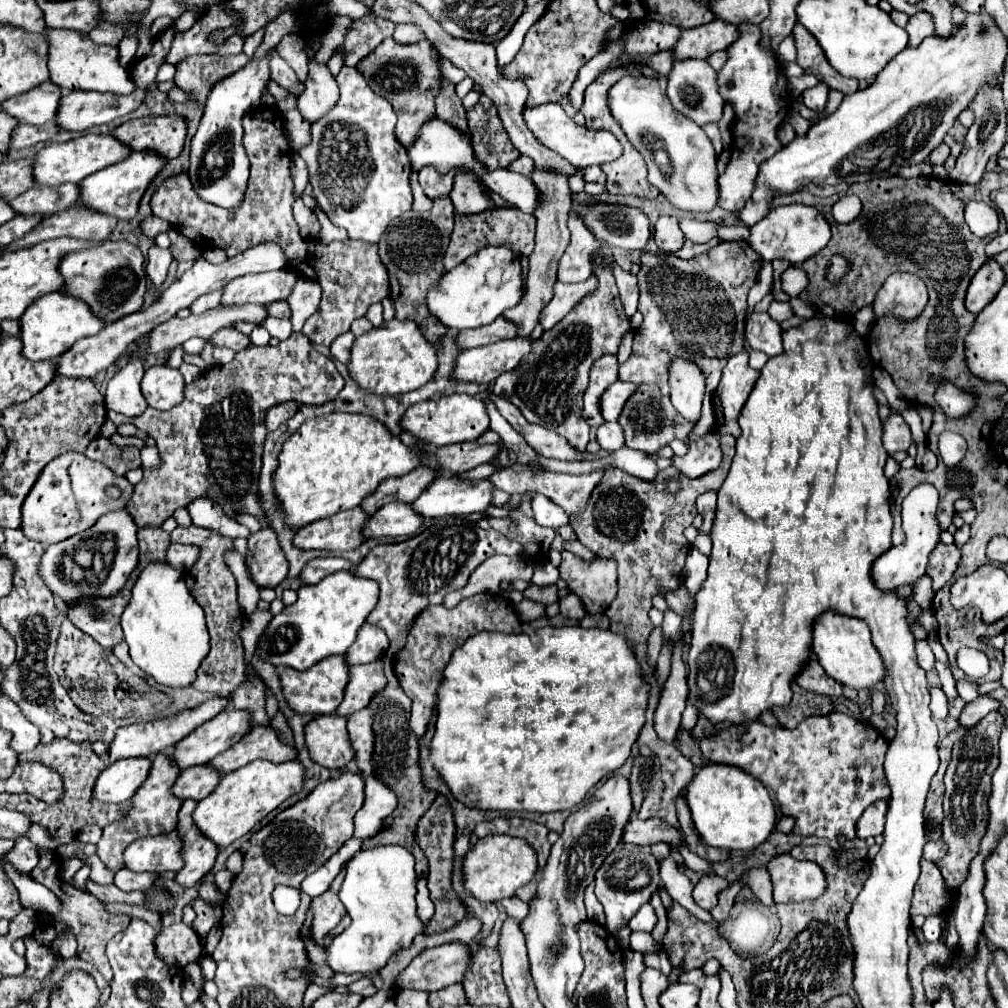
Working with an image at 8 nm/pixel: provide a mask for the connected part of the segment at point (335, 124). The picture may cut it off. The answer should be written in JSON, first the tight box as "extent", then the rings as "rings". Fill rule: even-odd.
{"extent":[298,67,412,243],"rings":[[[342,67],[336,81],[340,89],[338,103],[334,105],[330,113],[326,113],[322,119],[310,125],[310,143],[298,149],[298,155],[308,165],[310,185],[314,187],[314,197],[320,209],[328,215],[328,219],[336,227],[346,229],[350,239],[378,243],[388,223],[394,217],[400,217],[402,213],[410,211],[412,207],[412,189],[408,181],[412,167],[408,163],[406,149],[398,143],[394,135],[396,115],[392,111],[392,105],[386,99],[380,99],[380,95],[376,95],[368,87],[368,83],[364,83],[362,75],[352,67]]]}

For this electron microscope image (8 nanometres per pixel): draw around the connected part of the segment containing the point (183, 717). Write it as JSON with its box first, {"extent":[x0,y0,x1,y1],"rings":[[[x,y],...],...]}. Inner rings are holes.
{"extent":[108,699,228,761],"rings":[[[212,699],[202,703],[196,709],[188,709],[182,711],[176,717],[168,717],[168,719],[156,719],[150,723],[138,723],[138,725],[124,725],[116,731],[116,737],[112,739],[110,747],[108,747],[108,761],[120,761],[120,759],[130,759],[130,757],[146,757],[152,759],[156,753],[164,753],[168,749],[172,749],[180,739],[184,739],[184,735],[192,733],[196,727],[200,727],[204,721],[216,717],[220,711],[224,711],[224,707],[228,705],[228,699]]]}

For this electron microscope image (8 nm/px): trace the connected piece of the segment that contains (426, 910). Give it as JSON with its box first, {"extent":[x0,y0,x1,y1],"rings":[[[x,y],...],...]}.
{"extent":[416,878,435,924],"rings":[[[422,878],[420,881],[417,881],[417,894],[416,894],[416,903],[417,903],[417,913],[420,920],[427,924],[432,918],[435,912],[435,906],[430,900],[429,891],[427,889],[427,878]]]}

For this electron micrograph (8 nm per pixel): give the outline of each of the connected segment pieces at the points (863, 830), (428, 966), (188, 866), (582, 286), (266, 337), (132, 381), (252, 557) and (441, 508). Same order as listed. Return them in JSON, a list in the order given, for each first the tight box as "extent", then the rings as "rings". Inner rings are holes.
[{"extent":[856,801,888,839],"rings":[[[886,801],[872,803],[872,807],[868,807],[868,811],[864,811],[864,815],[858,819],[856,837],[868,839],[868,837],[880,835],[884,831],[884,815],[886,815],[886,811],[888,811]]]},{"extent":[392,943,470,991],"rings":[[[448,943],[448,945],[440,945],[434,949],[424,949],[392,983],[392,991],[396,989],[416,989],[416,991],[436,991],[436,989],[444,989],[448,985],[460,983],[460,979],[464,977],[464,963],[468,963],[468,955],[470,949],[464,943]]]},{"extent":[176,801,218,887],"rings":[[[184,801],[180,807],[180,821],[178,821],[178,837],[182,839],[182,849],[180,855],[184,859],[184,867],[176,873],[176,881],[182,887],[194,887],[200,883],[200,879],[212,871],[218,847],[210,841],[204,839],[196,831],[196,825],[192,823],[192,811],[196,807],[196,801]]]},{"extent":[540,277,596,331],"rings":[[[590,277],[582,283],[572,283],[572,285],[566,285],[566,283],[556,283],[554,285],[554,297],[552,301],[542,309],[540,313],[540,325],[544,331],[552,329],[560,319],[564,319],[564,315],[570,313],[570,309],[586,295],[586,293],[592,293],[596,287],[596,277]]]},{"extent":[250,325,271,346],"rings":[[[257,325],[250,334],[250,340],[254,343],[254,346],[264,346],[269,343],[271,335],[262,326]]]},{"extent":[104,355,148,415],"rings":[[[144,355],[140,359],[130,359],[126,367],[122,367],[108,383],[104,405],[106,409],[112,409],[122,415],[142,415],[148,407],[146,399],[140,393],[140,381],[144,375],[142,367]]]},{"extent":[246,527,288,589],"rings":[[[262,527],[256,533],[248,535],[248,553],[246,553],[246,567],[250,571],[252,581],[264,589],[274,589],[280,585],[288,575],[288,561],[278,547],[276,533],[268,527]]]},{"extent":[412,477,492,519],"rings":[[[440,477],[432,481],[428,489],[412,503],[412,509],[424,519],[430,519],[486,511],[490,503],[492,503],[490,479],[458,481],[456,477]]]}]

